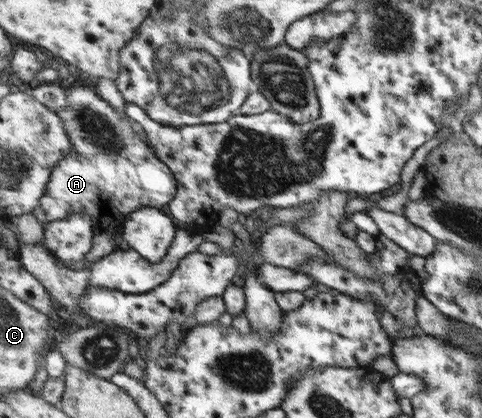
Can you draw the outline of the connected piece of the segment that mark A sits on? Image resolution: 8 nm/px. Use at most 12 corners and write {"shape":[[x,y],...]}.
{"shape":[[66,90],[72,151],[34,215],[72,212],[129,250],[128,217],[174,172],[99,93]]}

